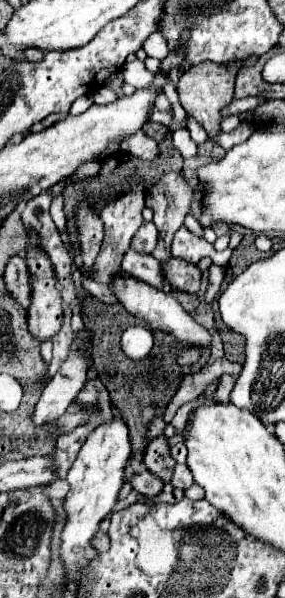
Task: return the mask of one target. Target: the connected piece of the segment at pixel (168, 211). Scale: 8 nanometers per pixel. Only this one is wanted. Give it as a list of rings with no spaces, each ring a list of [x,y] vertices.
[[[167,173],[161,177],[157,185],[149,189],[147,195],[147,207],[155,211],[153,223],[159,229],[159,241],[153,249],[153,257],[159,259],[159,263],[167,263],[173,259],[171,255],[171,239],[175,231],[183,225],[183,219],[189,211],[183,211],[183,205],[191,205],[193,193],[185,179],[179,177],[179,173]]]

